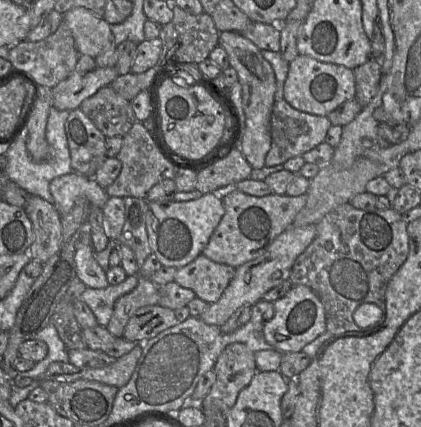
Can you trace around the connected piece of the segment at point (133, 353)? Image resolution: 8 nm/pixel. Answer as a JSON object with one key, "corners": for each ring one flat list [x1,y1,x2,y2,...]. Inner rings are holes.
{"corners":[[135,345,129,353,116,359,109,366,98,369,81,369,83,370,81,379,121,388,130,380,141,354,141,346]]}

